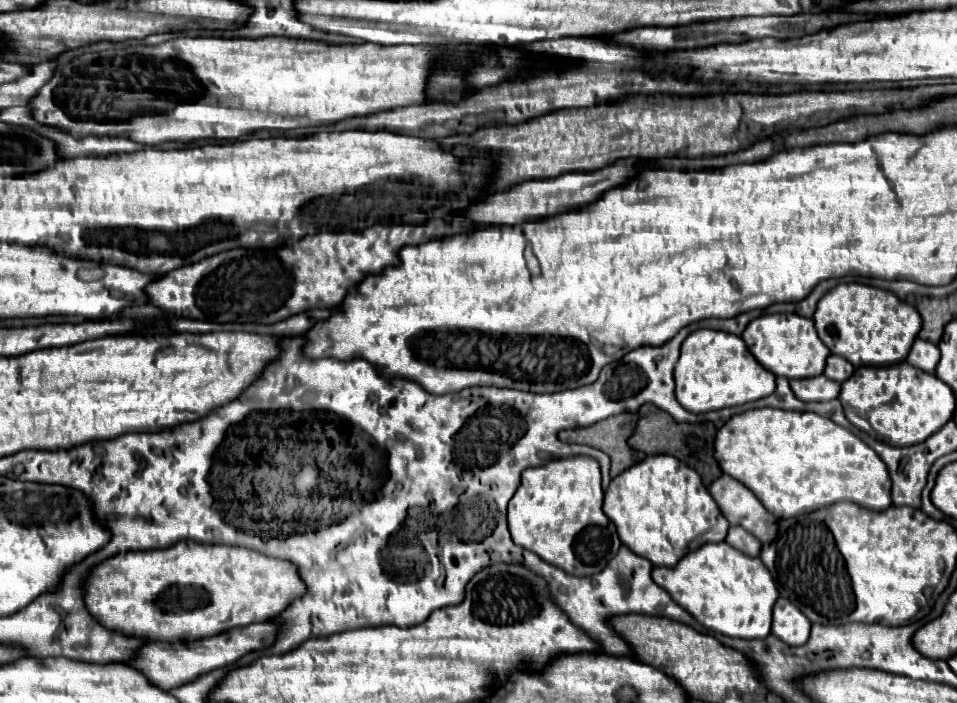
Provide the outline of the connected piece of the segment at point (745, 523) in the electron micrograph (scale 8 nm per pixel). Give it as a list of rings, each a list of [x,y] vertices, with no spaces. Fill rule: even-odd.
[[[722,475],[708,487],[720,511],[728,517],[730,525],[740,525],[752,533],[760,543],[770,543],[776,537],[778,519],[764,509],[756,495],[740,481]]]

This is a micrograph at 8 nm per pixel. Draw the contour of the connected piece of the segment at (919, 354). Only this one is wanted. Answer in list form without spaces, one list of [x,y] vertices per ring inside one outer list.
[[[916,339],[910,353],[908,353],[908,359],[906,359],[910,365],[914,365],[916,369],[922,369],[926,373],[934,373],[938,361],[940,361],[940,349],[938,345],[930,343],[930,341],[924,341],[924,339]]]

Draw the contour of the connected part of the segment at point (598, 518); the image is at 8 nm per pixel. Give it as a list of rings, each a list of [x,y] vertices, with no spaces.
[[[576,455],[566,459],[554,459],[546,465],[526,469],[522,473],[520,487],[516,489],[514,497],[508,503],[508,529],[512,535],[512,541],[538,557],[542,557],[546,563],[564,569],[570,575],[576,577],[588,577],[598,571],[602,571],[604,565],[616,555],[620,549],[620,539],[616,531],[610,531],[610,519],[602,511],[602,487],[600,487],[600,465],[592,457]]]

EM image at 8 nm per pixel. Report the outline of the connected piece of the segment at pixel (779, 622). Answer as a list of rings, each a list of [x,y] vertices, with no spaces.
[[[780,597],[772,609],[770,633],[788,645],[804,645],[810,635],[810,621],[794,603]]]

